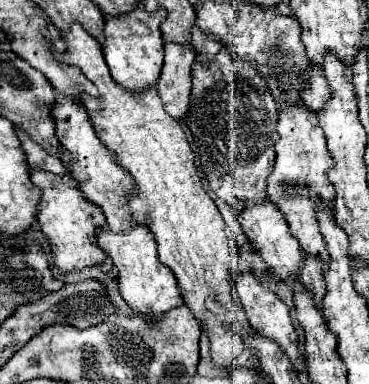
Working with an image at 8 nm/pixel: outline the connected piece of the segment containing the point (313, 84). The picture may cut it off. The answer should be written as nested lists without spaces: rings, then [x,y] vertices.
[[[309,62],[308,67],[310,88],[302,93],[302,99],[309,109],[318,113],[324,108],[326,101],[330,97],[331,89],[317,64]]]

